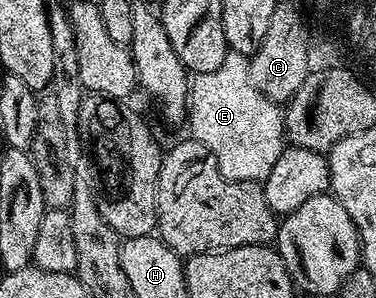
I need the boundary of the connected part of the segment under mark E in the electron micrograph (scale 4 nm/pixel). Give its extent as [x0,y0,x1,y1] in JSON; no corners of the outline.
[186,50,286,182]

